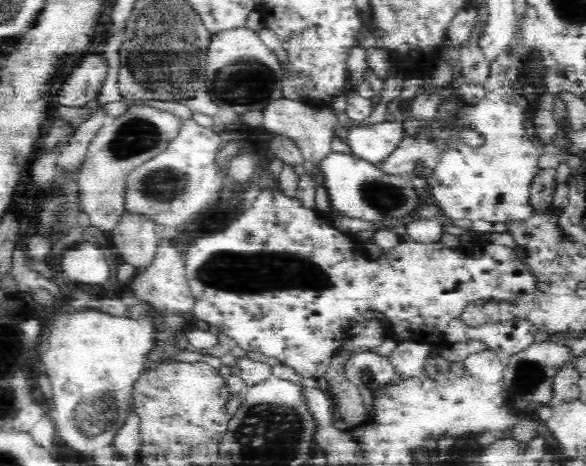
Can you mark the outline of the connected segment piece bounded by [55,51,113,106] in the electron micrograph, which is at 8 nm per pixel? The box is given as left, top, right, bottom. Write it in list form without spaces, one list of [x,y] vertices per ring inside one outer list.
[[[109,51],[94,56],[85,55],[74,72],[62,86],[62,94],[56,98],[55,104],[64,106],[84,106],[96,102],[106,75],[113,70]]]

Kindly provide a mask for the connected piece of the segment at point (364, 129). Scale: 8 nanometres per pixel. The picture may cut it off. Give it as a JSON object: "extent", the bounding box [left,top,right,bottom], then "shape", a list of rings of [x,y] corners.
{"extent":[340,116,408,163],"shape":[[[396,116],[376,124],[352,125],[340,134],[356,157],[378,163],[391,154],[408,130],[403,119]]]}

